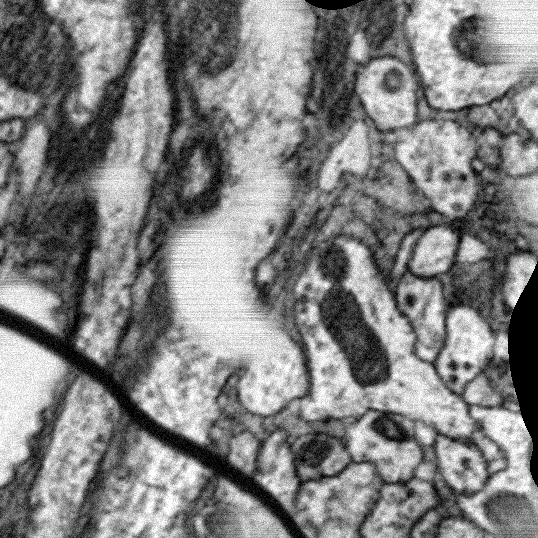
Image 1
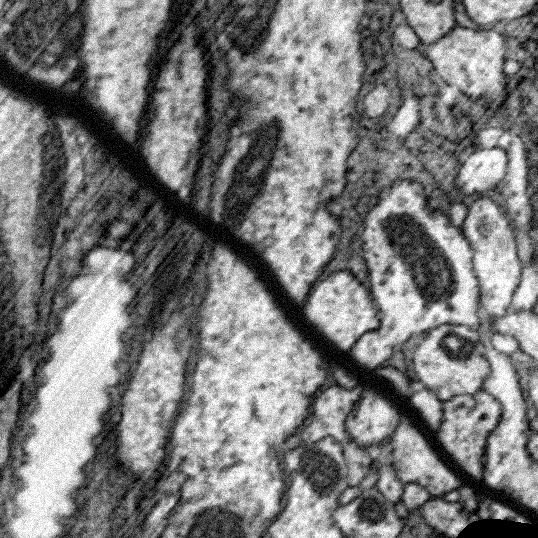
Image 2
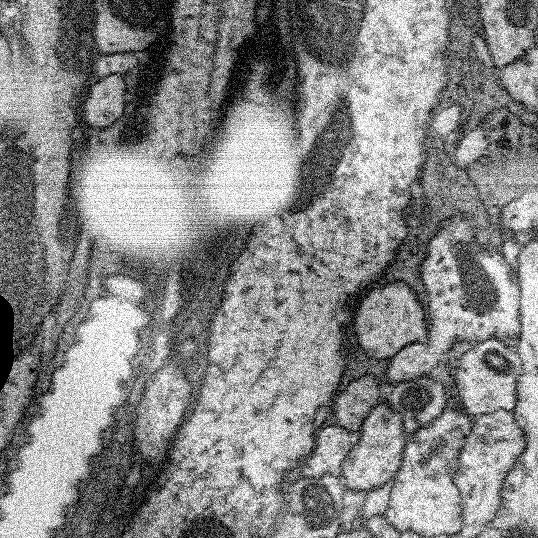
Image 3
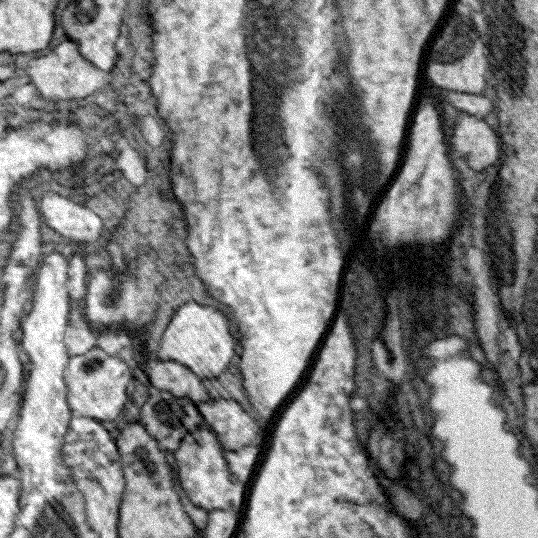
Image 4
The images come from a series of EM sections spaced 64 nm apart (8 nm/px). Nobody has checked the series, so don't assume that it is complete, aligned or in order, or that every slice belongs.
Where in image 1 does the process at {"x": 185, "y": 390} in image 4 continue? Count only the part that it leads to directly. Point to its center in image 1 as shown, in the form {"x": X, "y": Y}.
{"x": 358, "y": 350}

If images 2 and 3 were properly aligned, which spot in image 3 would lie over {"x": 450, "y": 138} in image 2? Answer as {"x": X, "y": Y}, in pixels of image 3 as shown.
{"x": 512, "y": 166}

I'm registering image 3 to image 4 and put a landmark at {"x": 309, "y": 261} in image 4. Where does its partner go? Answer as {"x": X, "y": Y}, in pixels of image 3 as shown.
{"x": 283, "y": 225}

